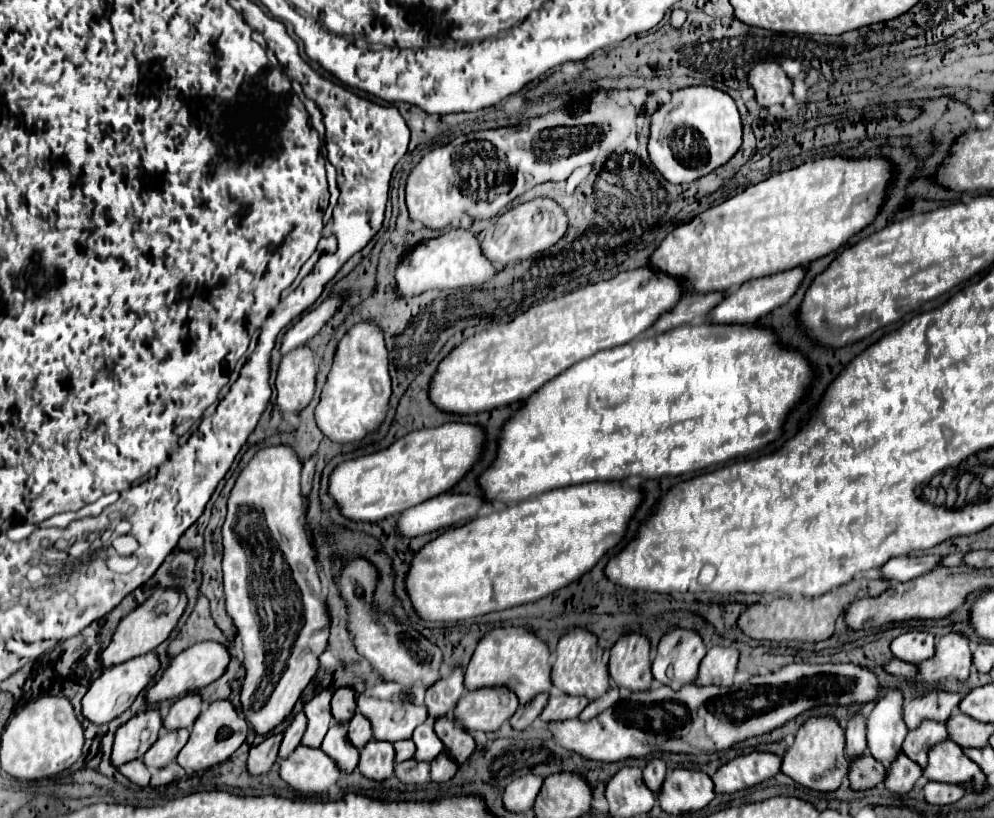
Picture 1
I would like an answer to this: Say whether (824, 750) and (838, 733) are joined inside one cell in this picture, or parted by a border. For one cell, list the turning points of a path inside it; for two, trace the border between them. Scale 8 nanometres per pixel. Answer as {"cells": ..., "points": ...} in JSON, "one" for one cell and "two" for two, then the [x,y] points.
{"cells":"one","points":[[829,741]]}

